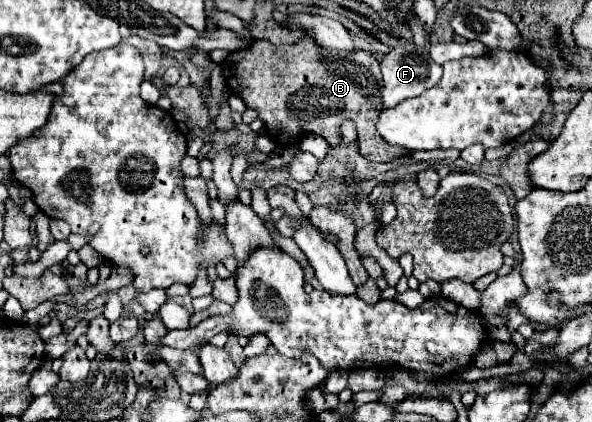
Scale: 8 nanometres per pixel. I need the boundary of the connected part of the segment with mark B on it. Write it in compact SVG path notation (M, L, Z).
M303 36L303 40L295 46L273 46L267 40L255 40L247 48L231 52L221 62L221 70L223 70L229 90L235 96L243 98L247 108L253 108L259 112L259 118L267 124L267 134L277 148L289 148L289 144L295 144L297 140L301 140L305 134L311 134L311 132L323 136L329 144L335 146L337 142L341 142L341 136L339 136L341 122L345 118L351 118L357 124L357 132L359 132L357 142L361 148L361 156L365 156L367 160L391 162L407 154L405 148L385 144L385 140L381 140L379 132L375 130L377 116L383 110L379 106L381 104L379 100L381 70L379 70L379 62L369 52L325 50L325 48L319 48L309 36Z

